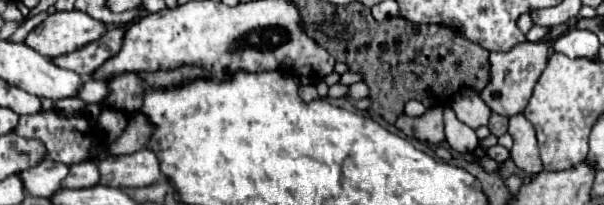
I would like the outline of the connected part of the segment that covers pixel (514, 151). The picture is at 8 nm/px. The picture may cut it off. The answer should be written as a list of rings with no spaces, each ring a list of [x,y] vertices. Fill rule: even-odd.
[[[523,114],[509,118],[509,134],[515,140],[515,144],[511,148],[511,156],[513,156],[513,162],[517,164],[517,168],[525,170],[527,174],[543,172],[541,158],[537,156],[535,130]]]

